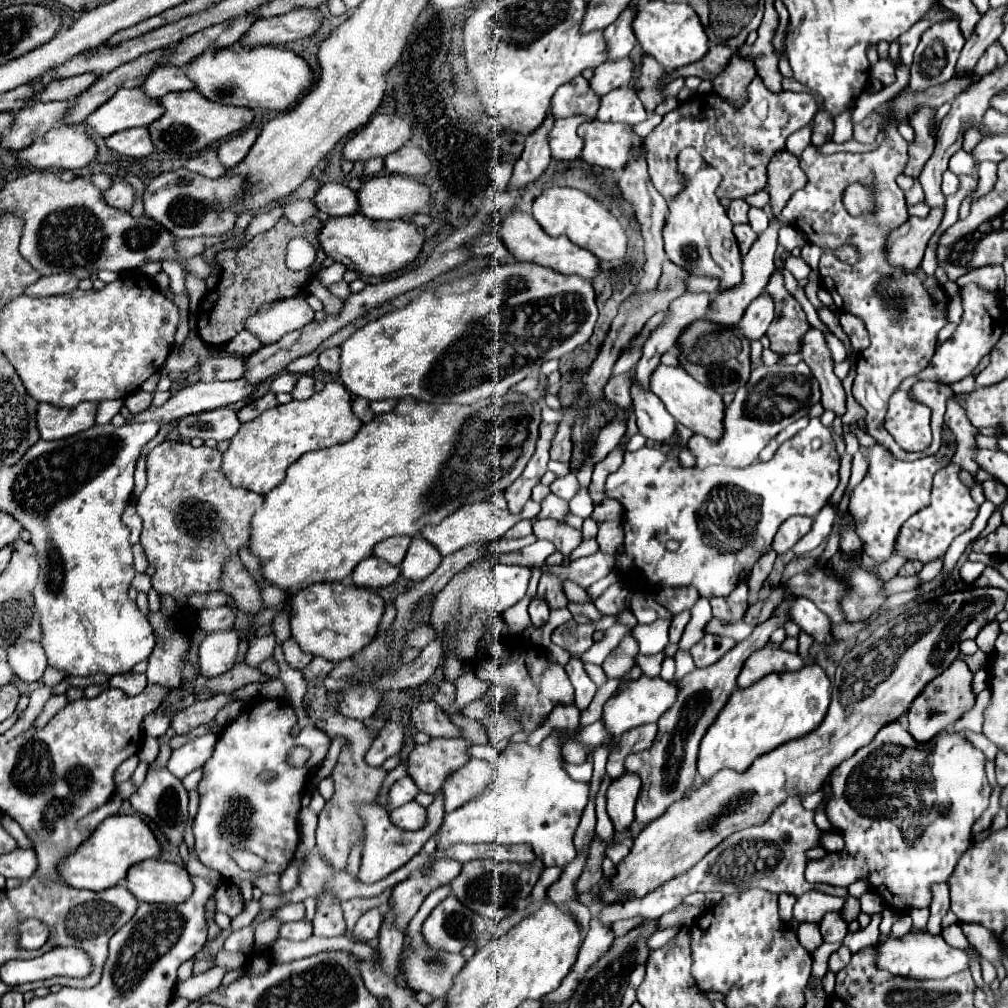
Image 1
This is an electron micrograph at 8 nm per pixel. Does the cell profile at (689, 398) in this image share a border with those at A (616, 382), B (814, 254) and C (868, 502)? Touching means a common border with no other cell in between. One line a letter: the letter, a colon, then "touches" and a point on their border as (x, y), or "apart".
A: apart
B: apart
C: apart

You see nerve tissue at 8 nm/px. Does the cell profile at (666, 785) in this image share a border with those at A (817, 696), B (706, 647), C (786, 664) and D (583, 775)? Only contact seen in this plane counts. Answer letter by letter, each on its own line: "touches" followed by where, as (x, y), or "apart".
A: touches (707, 731)
B: touches (719, 659)
C: touches (745, 661)
D: apart

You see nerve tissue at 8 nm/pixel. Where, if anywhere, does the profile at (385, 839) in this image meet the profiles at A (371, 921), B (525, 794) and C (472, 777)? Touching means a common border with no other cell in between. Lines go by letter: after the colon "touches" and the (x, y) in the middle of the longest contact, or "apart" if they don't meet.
A: apart
B: touches (442, 822)
C: touches (443, 801)

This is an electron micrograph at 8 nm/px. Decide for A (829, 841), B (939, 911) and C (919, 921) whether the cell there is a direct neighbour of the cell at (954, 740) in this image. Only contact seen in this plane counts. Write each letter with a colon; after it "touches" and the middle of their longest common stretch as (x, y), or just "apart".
A: touches (842, 842)
B: touches (930, 890)
C: touches (918, 907)

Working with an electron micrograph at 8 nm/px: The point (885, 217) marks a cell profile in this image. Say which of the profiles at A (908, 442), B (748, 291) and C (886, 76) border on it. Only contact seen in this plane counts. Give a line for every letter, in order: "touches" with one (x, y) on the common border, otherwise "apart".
A: touches (892, 436)
B: touches (784, 219)
C: apart

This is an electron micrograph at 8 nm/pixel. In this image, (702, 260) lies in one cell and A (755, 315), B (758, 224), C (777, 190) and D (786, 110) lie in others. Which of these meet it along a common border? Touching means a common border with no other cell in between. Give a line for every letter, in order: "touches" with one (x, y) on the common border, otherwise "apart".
A: apart
B: apart
C: apart
D: touches (705, 162)

